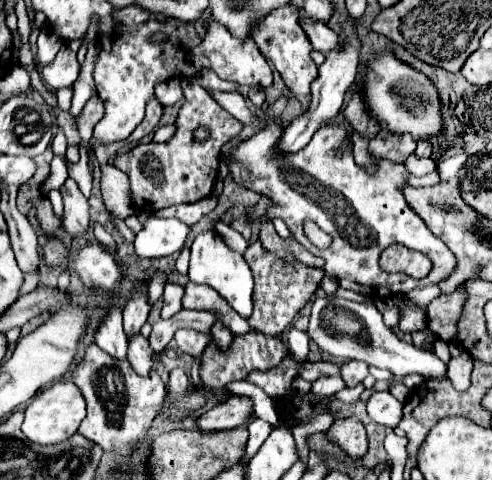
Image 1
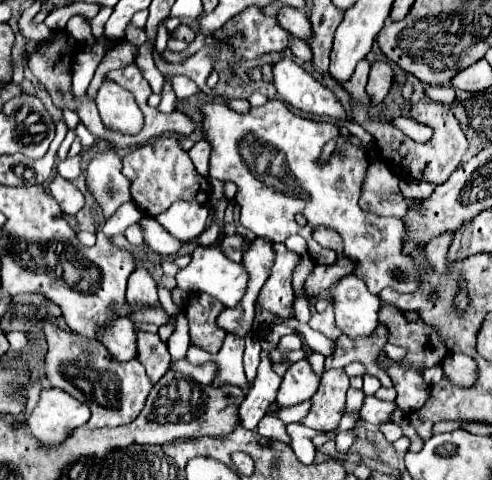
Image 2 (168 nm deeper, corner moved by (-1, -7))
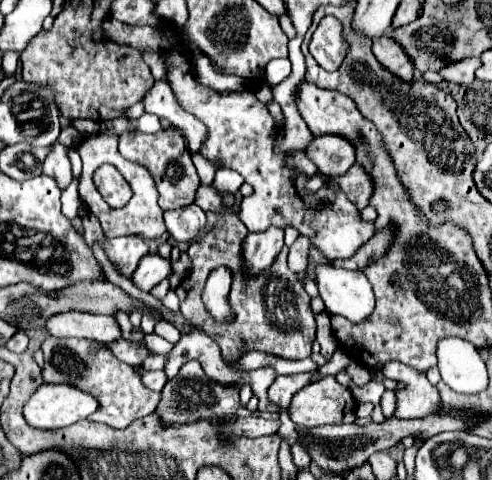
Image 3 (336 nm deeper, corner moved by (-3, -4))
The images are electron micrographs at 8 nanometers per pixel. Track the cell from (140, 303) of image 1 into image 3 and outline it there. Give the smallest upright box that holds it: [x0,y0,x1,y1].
[132,254,170,292]

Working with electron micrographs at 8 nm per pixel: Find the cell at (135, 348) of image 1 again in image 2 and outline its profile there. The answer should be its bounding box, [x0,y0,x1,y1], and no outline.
[98,317,136,361]

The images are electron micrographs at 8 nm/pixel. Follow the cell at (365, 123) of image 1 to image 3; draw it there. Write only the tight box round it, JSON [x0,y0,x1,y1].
[372,36,414,82]

